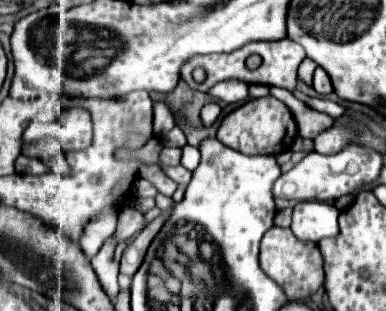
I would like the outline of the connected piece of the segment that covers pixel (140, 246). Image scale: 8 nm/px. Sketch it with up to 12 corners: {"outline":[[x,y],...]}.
{"outline":[[163,212],[125,248],[121,274],[131,278],[139,270],[155,232],[169,212]]}

